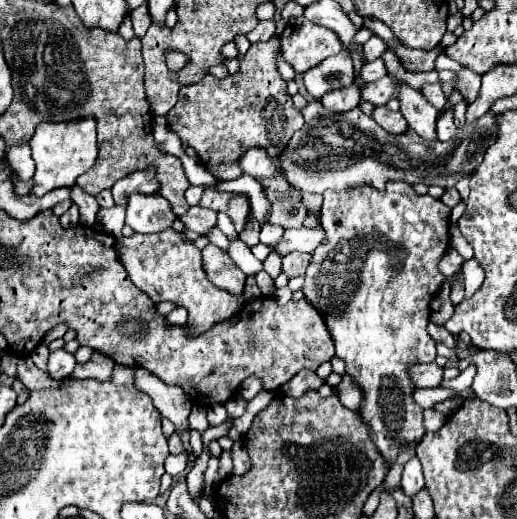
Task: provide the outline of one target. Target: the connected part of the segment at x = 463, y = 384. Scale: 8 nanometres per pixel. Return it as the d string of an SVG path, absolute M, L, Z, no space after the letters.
M468 365L468 369L462 371L456 379L444 379L444 381L440 383L440 387L442 387L442 389L456 391L456 393L462 393L462 391L470 389L474 375L476 375L476 365Z

